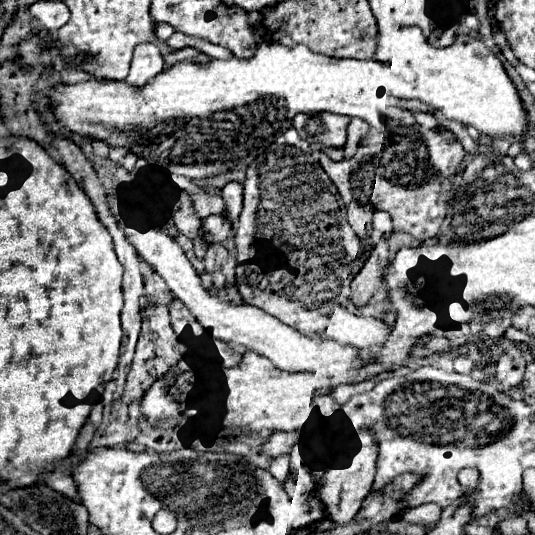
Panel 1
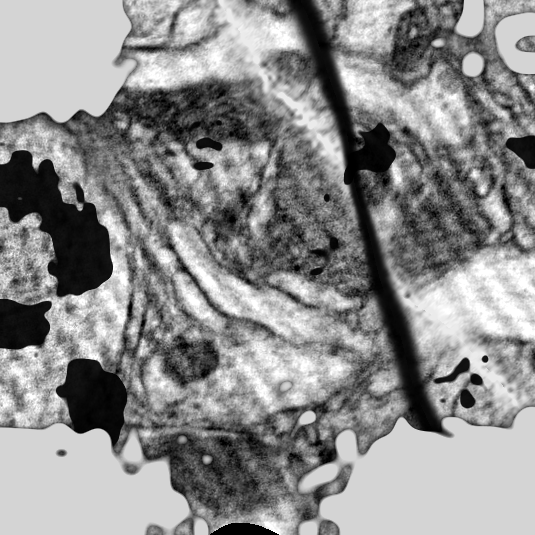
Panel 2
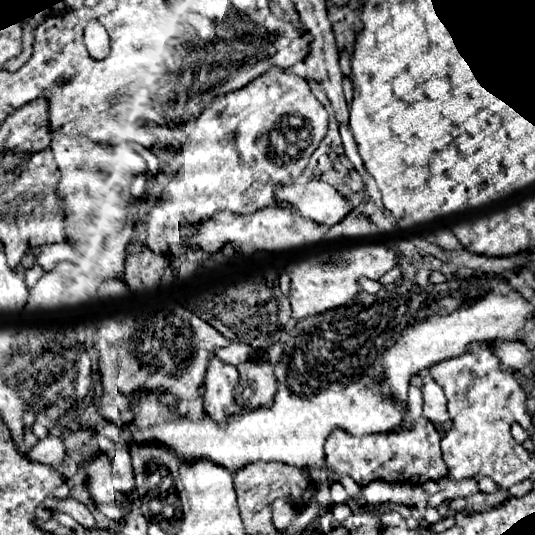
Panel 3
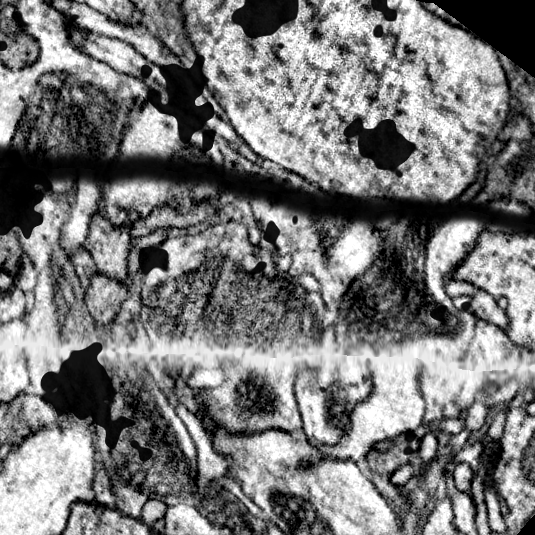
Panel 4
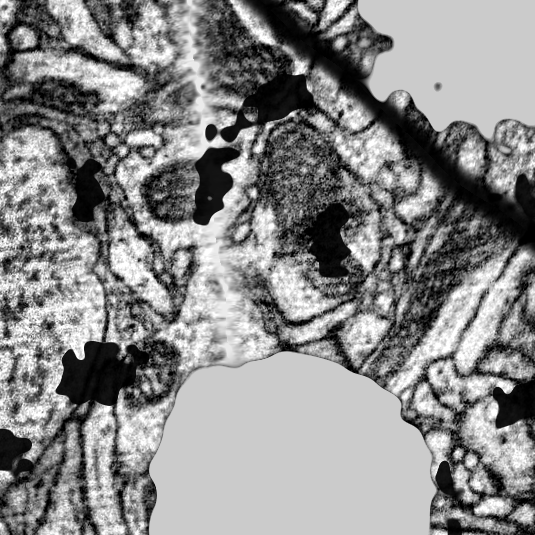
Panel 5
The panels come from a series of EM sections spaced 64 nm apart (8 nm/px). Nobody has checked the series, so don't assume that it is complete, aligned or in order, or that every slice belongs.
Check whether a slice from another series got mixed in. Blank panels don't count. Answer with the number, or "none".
none

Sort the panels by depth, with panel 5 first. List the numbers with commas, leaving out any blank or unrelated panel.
5, 4, 3, 2, 1

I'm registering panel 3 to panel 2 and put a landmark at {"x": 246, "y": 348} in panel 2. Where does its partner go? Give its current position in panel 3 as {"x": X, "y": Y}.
{"x": 245, "y": 180}

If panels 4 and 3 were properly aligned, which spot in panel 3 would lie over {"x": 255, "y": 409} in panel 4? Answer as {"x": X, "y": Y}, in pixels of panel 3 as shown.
{"x": 164, "y": 352}

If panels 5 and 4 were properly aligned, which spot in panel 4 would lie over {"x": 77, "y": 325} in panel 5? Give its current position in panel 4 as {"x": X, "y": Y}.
{"x": 271, "y": 127}

